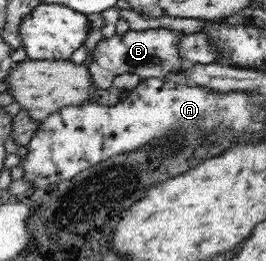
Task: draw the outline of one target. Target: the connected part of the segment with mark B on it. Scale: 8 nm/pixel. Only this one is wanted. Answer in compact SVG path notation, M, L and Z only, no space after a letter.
M154 28L142 31L129 30L120 37L115 34L97 44L88 63L92 85L98 89L109 89L113 80L122 73L133 73L141 79L157 78L177 80L177 75L186 72L193 63L180 54L183 31L168 28Z

